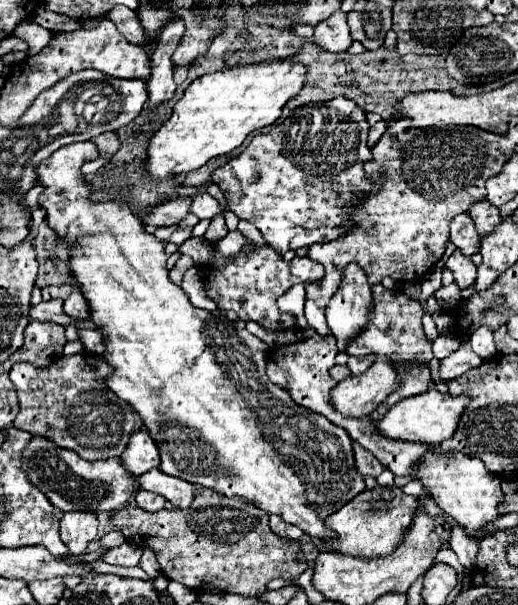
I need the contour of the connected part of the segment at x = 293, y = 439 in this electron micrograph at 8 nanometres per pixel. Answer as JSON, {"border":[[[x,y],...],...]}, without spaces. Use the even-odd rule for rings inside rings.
{"border":[[[77,142],[77,144],[69,144],[59,148],[57,152],[53,152],[45,162],[41,162],[37,166],[37,184],[41,184],[45,190],[39,196],[39,206],[45,208],[47,212],[47,222],[53,228],[53,232],[57,234],[57,238],[63,238],[69,246],[69,268],[71,274],[75,276],[75,280],[79,282],[79,288],[89,304],[89,312],[91,312],[91,320],[97,326],[97,330],[103,334],[103,344],[105,344],[105,352],[103,358],[109,362],[109,366],[113,368],[113,374],[109,374],[105,378],[105,384],[125,402],[129,402],[135,412],[143,418],[143,426],[149,432],[149,436],[153,438],[153,442],[159,448],[159,456],[161,456],[161,470],[169,476],[179,476],[191,484],[199,484],[205,488],[211,488],[227,498],[245,498],[251,504],[259,506],[261,510],[265,510],[267,514],[277,514],[281,516],[285,522],[299,526],[303,532],[307,532],[311,538],[317,540],[333,540],[335,532],[325,528],[325,518],[327,514],[337,512],[345,502],[349,502],[351,498],[355,498],[359,492],[365,490],[365,482],[363,476],[357,474],[355,470],[355,462],[353,462],[353,448],[351,448],[351,440],[349,434],[345,434],[345,430],[341,430],[339,426],[333,426],[327,418],[313,414],[311,410],[299,406],[293,402],[293,398],[289,396],[289,392],[283,386],[273,384],[267,378],[265,372],[265,364],[267,364],[267,350],[269,346],[265,342],[261,342],[259,338],[255,338],[253,334],[249,334],[245,328],[237,328],[233,326],[233,322],[225,316],[215,316],[207,310],[199,310],[189,302],[189,296],[183,292],[181,286],[173,284],[169,278],[169,270],[167,270],[167,254],[165,254],[165,242],[157,240],[153,234],[145,232],[143,222],[131,212],[131,208],[123,202],[123,200],[109,200],[109,202],[91,202],[89,200],[89,184],[83,178],[81,166],[87,160],[93,160],[99,156],[99,150],[93,142]]]}

